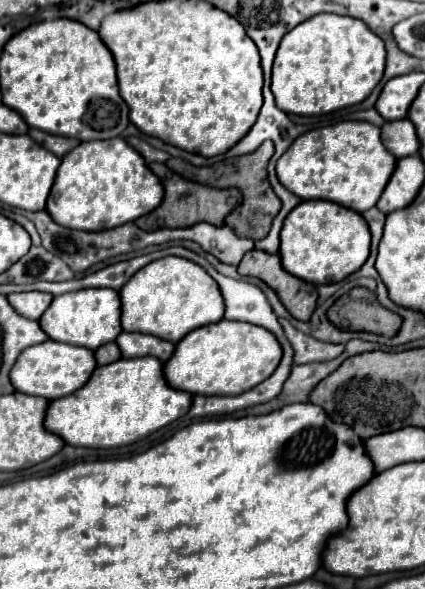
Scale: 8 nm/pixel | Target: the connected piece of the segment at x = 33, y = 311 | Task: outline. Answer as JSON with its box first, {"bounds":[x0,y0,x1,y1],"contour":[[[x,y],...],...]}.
{"bounds":[8,292,54,320],"contour":[[[22,292],[22,294],[10,294],[8,300],[22,316],[30,320],[40,320],[40,316],[52,304],[54,296],[48,292]]]}

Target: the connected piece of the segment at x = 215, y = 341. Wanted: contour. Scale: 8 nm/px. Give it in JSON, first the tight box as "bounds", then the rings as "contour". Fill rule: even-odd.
{"bounds":[164,320,282,396],"contour":[[[220,320],[186,334],[172,358],[164,364],[164,376],[176,390],[204,396],[234,396],[272,376],[282,356],[280,342],[266,328],[248,322]]]}

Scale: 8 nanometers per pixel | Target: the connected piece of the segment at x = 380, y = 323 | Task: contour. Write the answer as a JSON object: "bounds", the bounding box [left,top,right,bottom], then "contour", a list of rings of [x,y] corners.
{"bounds":[328,288,402,336],"contour":[[[352,288],[340,296],[330,306],[328,318],[342,330],[366,330],[384,336],[394,336],[402,324],[402,316],[386,310],[376,300],[376,292],[368,288]]]}

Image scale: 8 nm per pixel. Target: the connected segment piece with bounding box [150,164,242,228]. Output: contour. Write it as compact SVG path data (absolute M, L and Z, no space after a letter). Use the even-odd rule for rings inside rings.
M150 164L150 170L162 180L162 186L166 190L162 204L156 208L158 226L164 228L190 228L198 222L210 222L214 226L222 226L224 218L240 204L242 192L238 188L212 188L198 182L190 182L176 172L172 172L166 164Z

